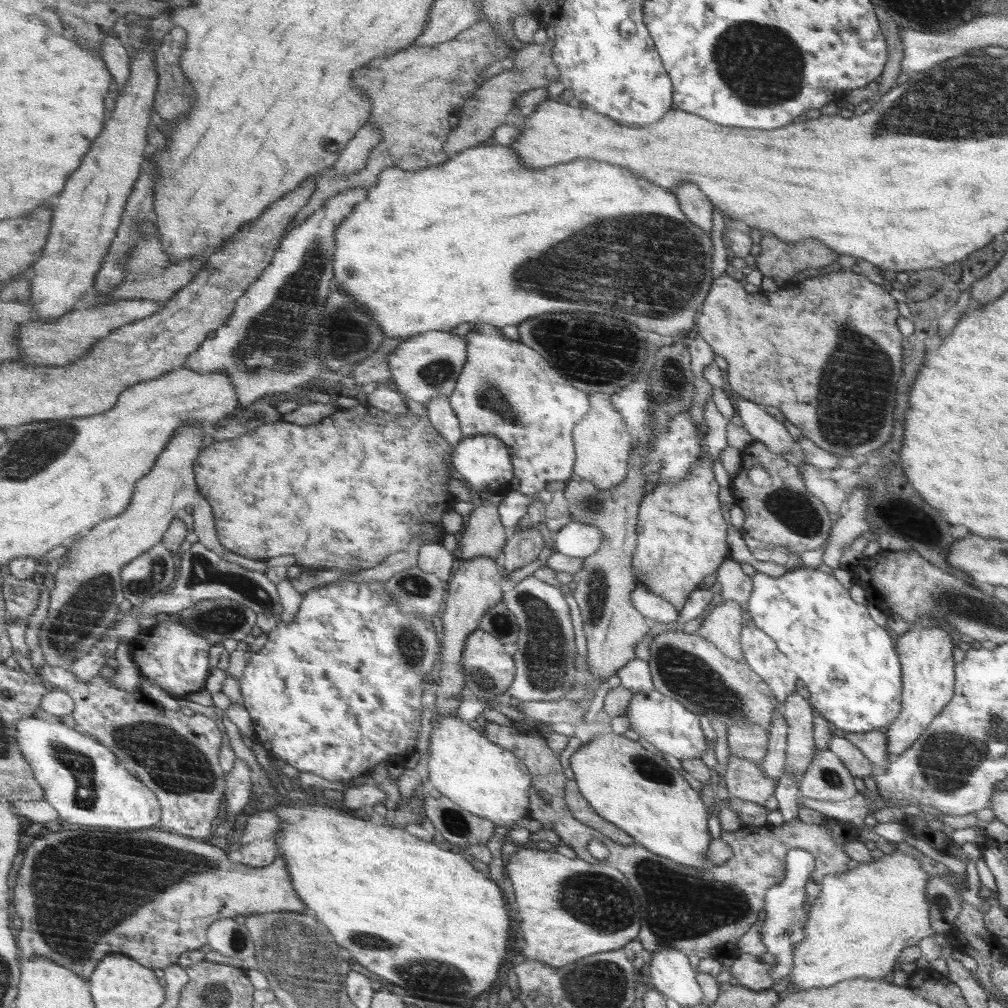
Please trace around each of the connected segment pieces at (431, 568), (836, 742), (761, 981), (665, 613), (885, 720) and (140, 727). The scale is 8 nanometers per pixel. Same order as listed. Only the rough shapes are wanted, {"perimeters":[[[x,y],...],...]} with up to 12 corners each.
{"perimeters":[[[442,544],[420,547],[417,567],[450,579],[454,556]],[[833,735],[828,749],[855,777],[872,775],[872,762],[847,738]],[[741,953],[730,965],[738,985],[761,991],[775,983],[759,957]],[[646,586],[632,592],[632,603],[654,622],[672,622],[680,612]],[[833,573],[752,576],[748,608],[846,733],[900,714],[888,632]],[[39,673],[75,698],[86,734],[166,810],[164,830],[205,840],[224,806],[227,738],[100,675]]]}

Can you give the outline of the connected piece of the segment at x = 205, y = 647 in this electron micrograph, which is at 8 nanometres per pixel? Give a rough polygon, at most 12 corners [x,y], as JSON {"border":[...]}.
{"border":[[184,621],[131,643],[139,672],[175,698],[206,689],[214,644]]}

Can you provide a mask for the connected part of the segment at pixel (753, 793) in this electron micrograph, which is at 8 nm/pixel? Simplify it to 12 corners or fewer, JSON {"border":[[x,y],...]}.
{"border":[[740,755],[723,768],[732,797],[764,805],[778,779]]}

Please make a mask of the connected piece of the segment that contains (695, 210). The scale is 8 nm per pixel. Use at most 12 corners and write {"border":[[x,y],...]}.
{"border":[[686,182],[674,194],[686,214],[711,235],[712,204]]}

